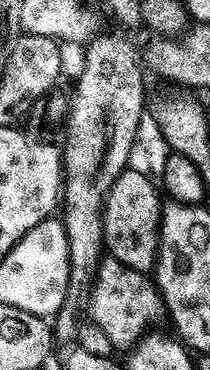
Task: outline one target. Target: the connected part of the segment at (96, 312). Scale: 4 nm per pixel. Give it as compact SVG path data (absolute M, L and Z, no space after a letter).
M108 259L103 262L92 288L90 317L96 320L104 337L116 349L132 351L154 327L160 327L166 321L164 298L156 288L151 276L139 273Z

